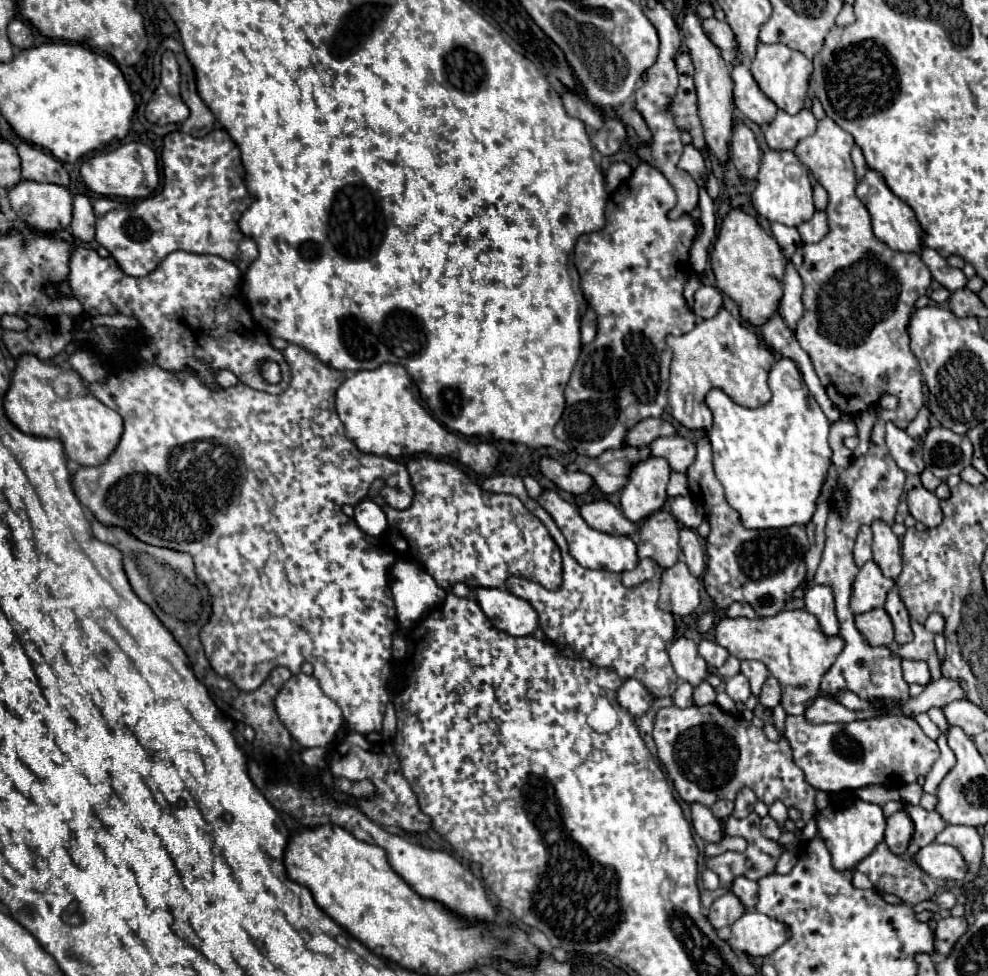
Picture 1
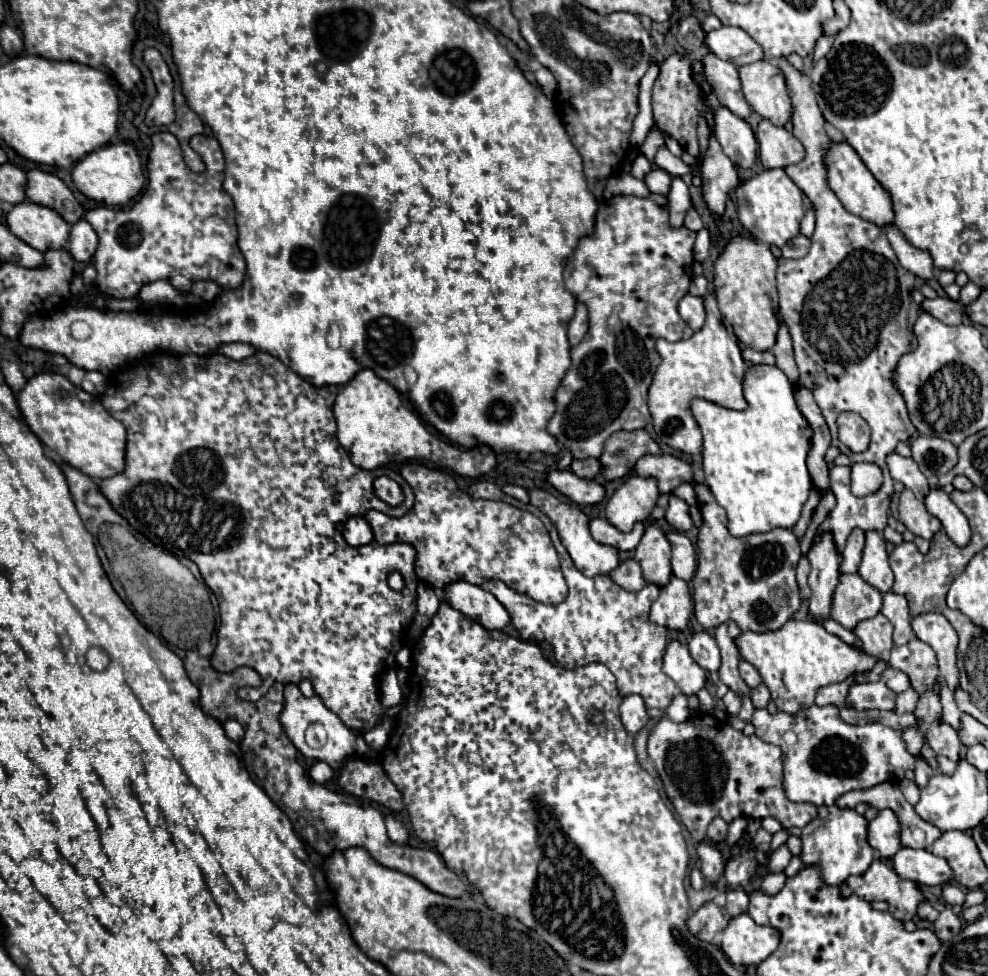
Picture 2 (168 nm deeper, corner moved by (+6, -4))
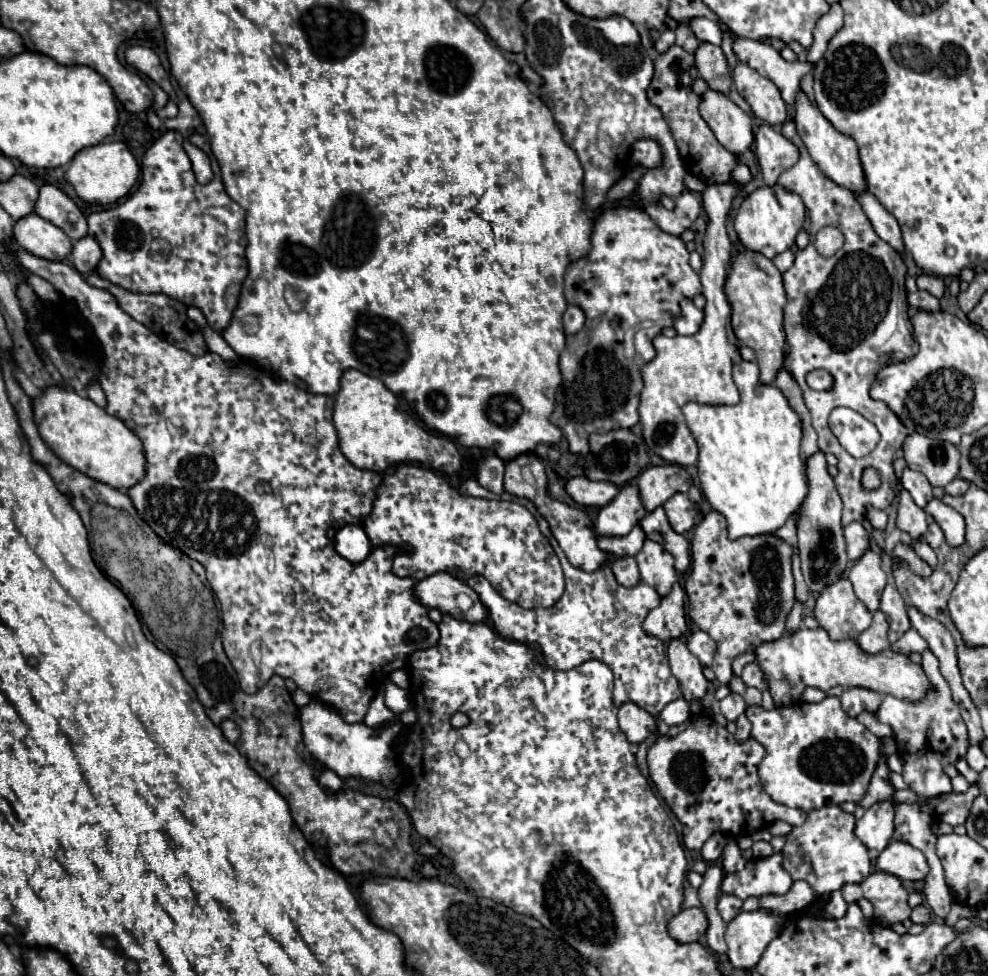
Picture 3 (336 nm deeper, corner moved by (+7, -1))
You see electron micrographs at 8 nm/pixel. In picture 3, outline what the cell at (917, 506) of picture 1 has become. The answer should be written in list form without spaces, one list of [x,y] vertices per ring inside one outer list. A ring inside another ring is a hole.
[[[906,489],[900,491],[900,501],[898,501],[898,519],[896,525],[906,531],[912,539],[920,539],[928,531],[928,515],[924,509],[920,509],[910,493]]]

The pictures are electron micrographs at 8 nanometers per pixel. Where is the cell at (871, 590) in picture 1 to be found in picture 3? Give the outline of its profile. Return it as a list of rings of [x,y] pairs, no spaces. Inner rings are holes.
[[[846,577],[834,581],[820,593],[814,617],[834,641],[856,639],[872,623],[872,611],[856,597]]]

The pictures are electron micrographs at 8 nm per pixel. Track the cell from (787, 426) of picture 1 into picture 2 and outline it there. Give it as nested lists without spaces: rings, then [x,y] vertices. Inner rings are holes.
[[[749,366],[743,380],[743,392],[747,408],[737,412],[721,408],[713,402],[695,398],[691,412],[703,432],[703,472],[709,490],[713,492],[719,506],[727,510],[729,532],[735,538],[743,538],[757,532],[769,532],[773,528],[793,528],[801,516],[801,508],[809,496],[811,476],[805,464],[811,448],[811,430],[807,420],[801,416],[793,386],[777,366]]]

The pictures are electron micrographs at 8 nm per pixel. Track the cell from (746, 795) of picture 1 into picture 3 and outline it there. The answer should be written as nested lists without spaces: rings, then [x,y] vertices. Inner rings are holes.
[[[730,837],[724,847],[724,853],[722,853],[722,869],[724,869],[724,873],[734,873],[744,865],[746,865],[746,859],[742,857],[742,851],[736,843],[736,837]]]

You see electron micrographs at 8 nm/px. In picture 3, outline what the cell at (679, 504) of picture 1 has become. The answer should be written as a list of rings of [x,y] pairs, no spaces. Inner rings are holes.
[[[684,493],[672,495],[664,503],[664,511],[668,515],[668,521],[670,521],[672,529],[676,529],[676,533],[686,533],[686,531],[692,529],[694,519],[690,515],[690,499]]]

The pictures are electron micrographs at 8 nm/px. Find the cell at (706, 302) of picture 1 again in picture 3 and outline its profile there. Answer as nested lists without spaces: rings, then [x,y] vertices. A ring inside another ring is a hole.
[[[684,299],[680,307],[682,307],[682,315],[676,317],[674,329],[678,331],[678,335],[694,335],[704,321],[704,311],[698,309],[690,299]]]

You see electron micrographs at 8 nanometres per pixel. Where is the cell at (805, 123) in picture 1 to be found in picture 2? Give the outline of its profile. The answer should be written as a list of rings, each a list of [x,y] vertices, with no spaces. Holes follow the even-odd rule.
[[[761,120],[755,136],[759,142],[759,160],[765,170],[787,168],[805,158],[803,144],[789,130],[777,128],[769,120]]]

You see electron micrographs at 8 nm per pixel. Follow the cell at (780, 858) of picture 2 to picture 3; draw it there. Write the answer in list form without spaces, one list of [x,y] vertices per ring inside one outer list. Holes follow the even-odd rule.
[[[774,853],[764,859],[752,859],[742,873],[730,873],[722,881],[722,893],[746,899],[750,895],[782,895],[790,889],[792,877],[784,869],[784,855]]]

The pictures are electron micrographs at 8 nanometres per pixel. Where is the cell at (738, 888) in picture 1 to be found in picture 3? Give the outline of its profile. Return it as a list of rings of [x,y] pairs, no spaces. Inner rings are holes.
[[[722,895],[718,901],[718,911],[726,923],[732,921],[740,913],[740,909],[742,909],[742,899],[738,899],[736,895]]]

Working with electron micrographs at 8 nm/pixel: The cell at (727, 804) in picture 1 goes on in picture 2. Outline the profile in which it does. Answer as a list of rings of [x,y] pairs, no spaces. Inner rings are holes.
[[[715,818],[711,824],[709,824],[709,830],[707,830],[707,840],[713,842],[713,844],[719,844],[723,842],[727,836],[727,822],[723,818]]]

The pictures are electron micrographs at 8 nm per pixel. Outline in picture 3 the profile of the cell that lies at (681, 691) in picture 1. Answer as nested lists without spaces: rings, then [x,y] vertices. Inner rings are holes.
[[[678,697],[676,701],[668,703],[662,713],[660,713],[660,719],[666,723],[666,725],[680,725],[684,723],[686,719],[690,717],[690,709],[688,709],[688,703],[684,697]]]

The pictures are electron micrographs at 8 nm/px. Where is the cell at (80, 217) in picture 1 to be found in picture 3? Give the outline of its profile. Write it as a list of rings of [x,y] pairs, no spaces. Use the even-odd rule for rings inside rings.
[[[84,235],[82,239],[78,239],[72,247],[72,265],[80,271],[80,273],[88,273],[94,271],[100,257],[102,257],[102,249],[98,245],[98,241],[92,235]]]

